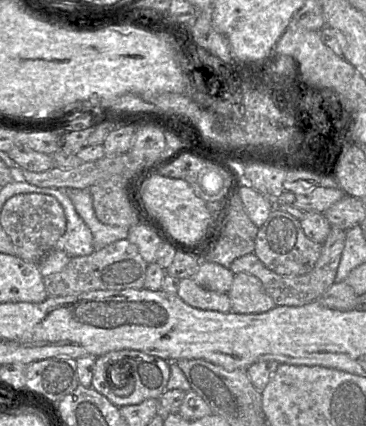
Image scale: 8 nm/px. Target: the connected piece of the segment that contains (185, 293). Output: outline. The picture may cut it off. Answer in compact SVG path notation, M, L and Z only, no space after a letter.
M194 278L181 279L177 295L185 303L195 308L222 313L231 311L231 302L228 294L208 290L200 286Z

